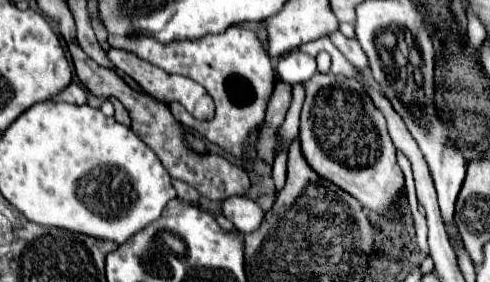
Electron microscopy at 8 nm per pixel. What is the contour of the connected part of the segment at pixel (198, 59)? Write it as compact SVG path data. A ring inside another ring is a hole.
M231 26L221 34L213 34L195 42L171 42L169 46L167 44L163 46L147 36L129 36L129 38L109 36L109 44L113 48L125 48L137 54L139 58L163 68L165 72L179 72L181 76L187 76L205 86L205 90L211 94L215 102L213 120L199 122L177 102L171 104L171 114L175 116L177 122L181 122L187 128L193 128L197 134L221 146L223 150L231 152L233 156L243 154L249 134L259 130L259 126L263 124L265 108L271 98L276 75L265 48L261 46L253 30Z

